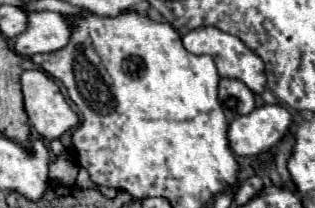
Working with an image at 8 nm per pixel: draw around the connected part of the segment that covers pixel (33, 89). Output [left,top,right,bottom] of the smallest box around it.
[22,70,78,142]

